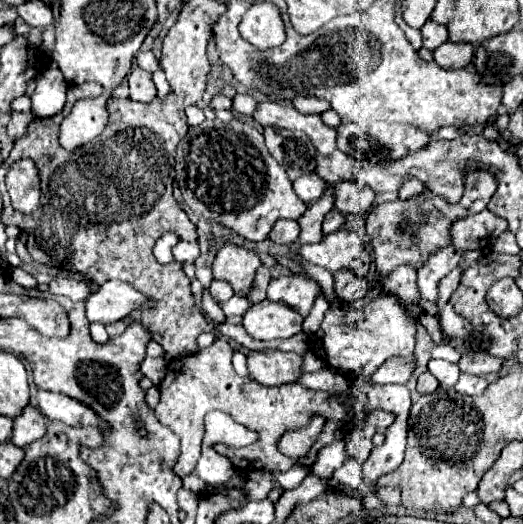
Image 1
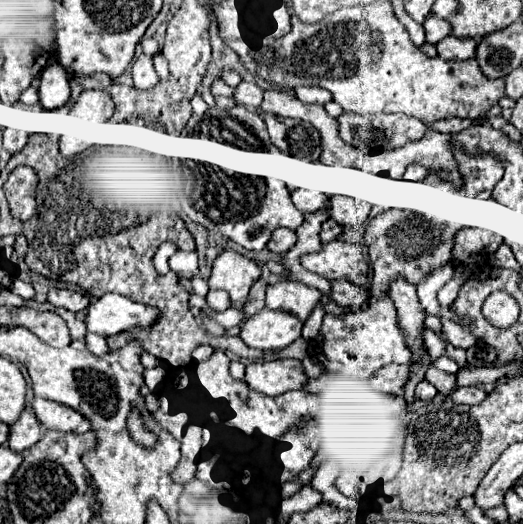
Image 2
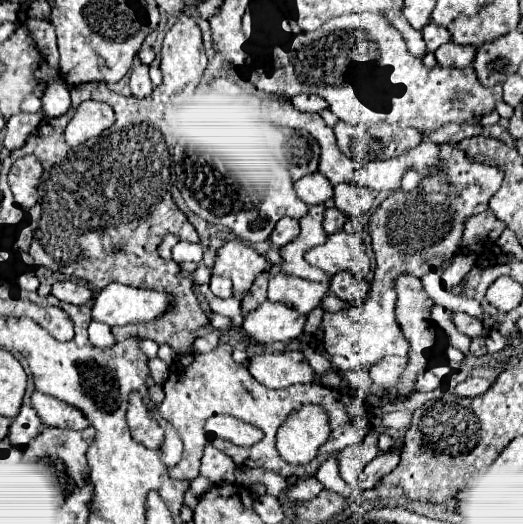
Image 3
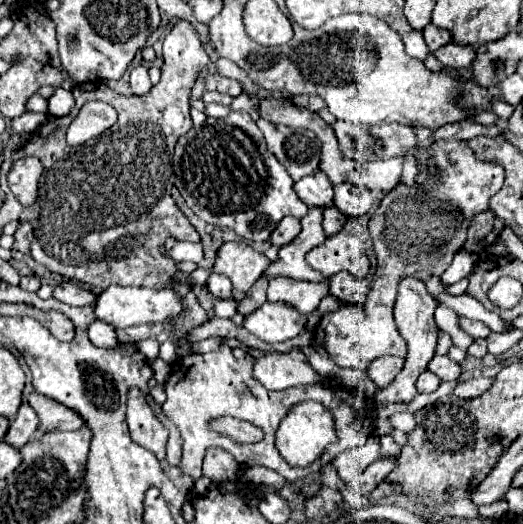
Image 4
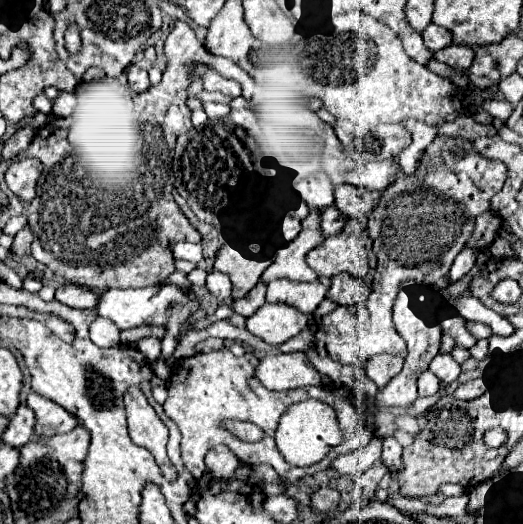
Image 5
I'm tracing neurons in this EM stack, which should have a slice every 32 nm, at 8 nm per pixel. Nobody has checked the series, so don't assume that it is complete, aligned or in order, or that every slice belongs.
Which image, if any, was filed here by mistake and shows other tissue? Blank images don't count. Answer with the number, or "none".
none

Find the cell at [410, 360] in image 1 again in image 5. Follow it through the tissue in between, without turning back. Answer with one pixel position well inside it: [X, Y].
[381, 368]

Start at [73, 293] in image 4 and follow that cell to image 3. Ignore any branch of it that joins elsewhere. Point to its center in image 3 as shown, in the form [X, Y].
[70, 292]

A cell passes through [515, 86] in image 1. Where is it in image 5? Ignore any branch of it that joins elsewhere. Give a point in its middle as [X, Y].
[513, 88]

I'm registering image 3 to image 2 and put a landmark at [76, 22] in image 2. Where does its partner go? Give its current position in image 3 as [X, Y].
[74, 30]

